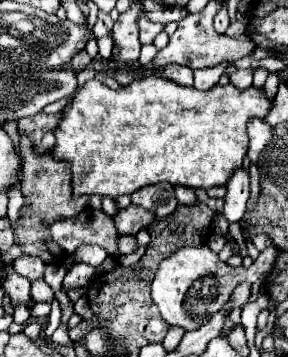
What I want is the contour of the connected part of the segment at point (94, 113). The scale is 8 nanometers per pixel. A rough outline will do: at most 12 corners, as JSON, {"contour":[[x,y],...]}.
{"contour":[[90,80],[52,158],[74,198],[226,186],[264,90]]}

